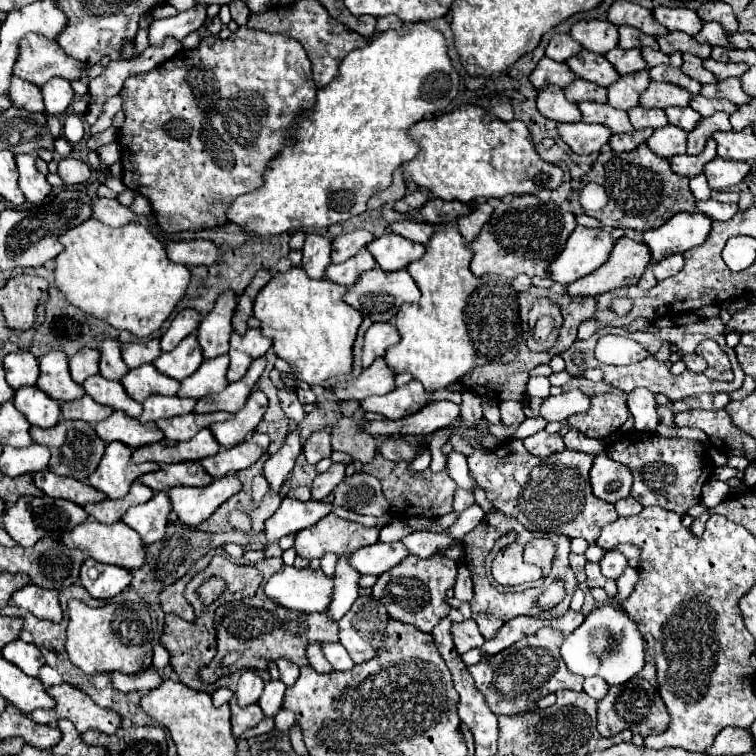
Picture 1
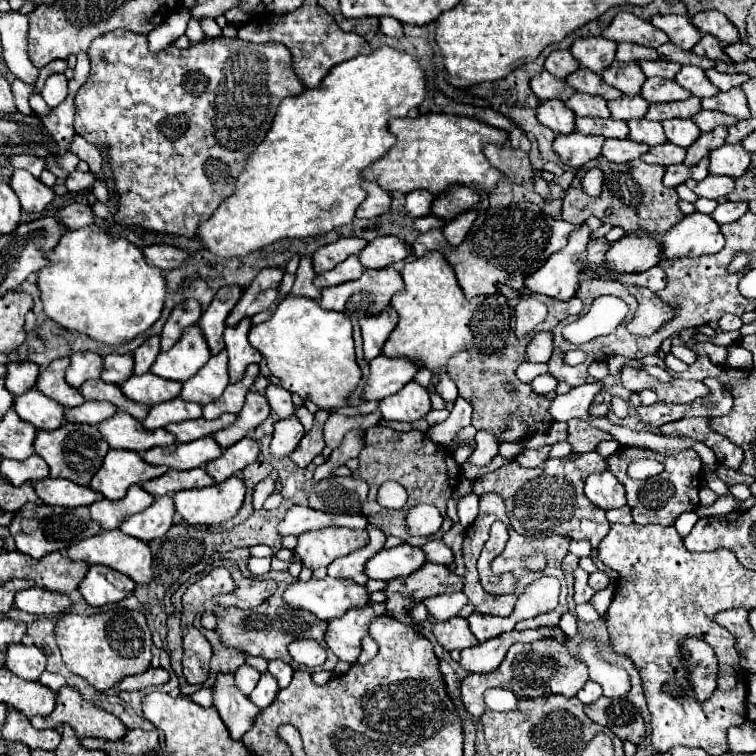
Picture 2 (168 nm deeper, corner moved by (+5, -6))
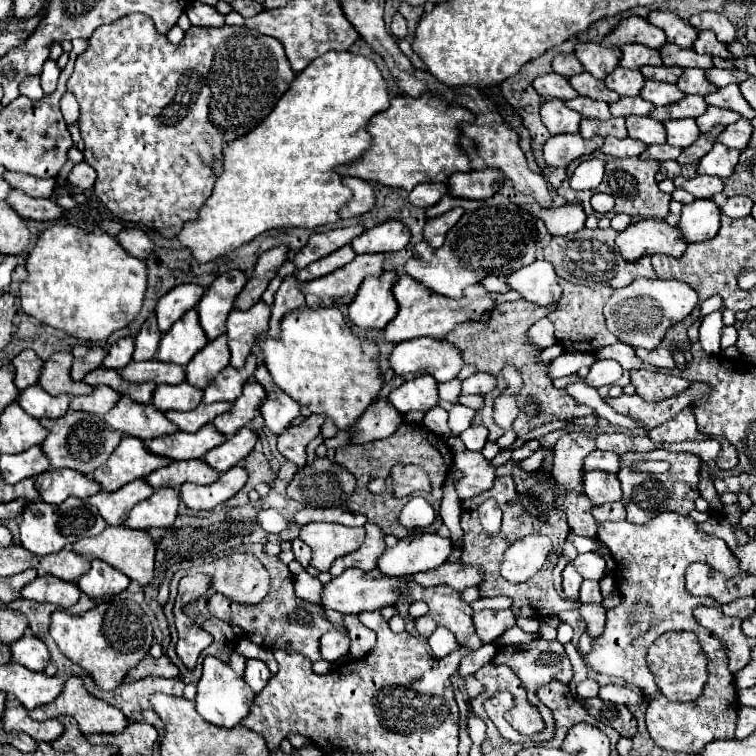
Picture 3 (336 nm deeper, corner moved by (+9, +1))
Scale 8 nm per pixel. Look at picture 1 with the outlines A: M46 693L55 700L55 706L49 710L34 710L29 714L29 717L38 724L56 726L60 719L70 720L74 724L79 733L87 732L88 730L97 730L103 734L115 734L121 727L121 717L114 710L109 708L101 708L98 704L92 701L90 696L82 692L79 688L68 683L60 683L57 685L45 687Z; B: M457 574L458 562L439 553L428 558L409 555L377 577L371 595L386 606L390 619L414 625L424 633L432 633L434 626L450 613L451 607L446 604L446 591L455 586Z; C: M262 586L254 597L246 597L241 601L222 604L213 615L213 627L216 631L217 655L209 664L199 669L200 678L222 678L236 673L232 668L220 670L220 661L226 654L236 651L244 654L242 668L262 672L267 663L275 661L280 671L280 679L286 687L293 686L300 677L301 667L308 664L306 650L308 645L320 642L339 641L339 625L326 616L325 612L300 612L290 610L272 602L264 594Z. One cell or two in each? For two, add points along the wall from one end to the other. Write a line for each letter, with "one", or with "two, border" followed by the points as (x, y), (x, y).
A: one
B: one
C: two, border (274, 660), (279, 657), (285, 657), (300, 667)

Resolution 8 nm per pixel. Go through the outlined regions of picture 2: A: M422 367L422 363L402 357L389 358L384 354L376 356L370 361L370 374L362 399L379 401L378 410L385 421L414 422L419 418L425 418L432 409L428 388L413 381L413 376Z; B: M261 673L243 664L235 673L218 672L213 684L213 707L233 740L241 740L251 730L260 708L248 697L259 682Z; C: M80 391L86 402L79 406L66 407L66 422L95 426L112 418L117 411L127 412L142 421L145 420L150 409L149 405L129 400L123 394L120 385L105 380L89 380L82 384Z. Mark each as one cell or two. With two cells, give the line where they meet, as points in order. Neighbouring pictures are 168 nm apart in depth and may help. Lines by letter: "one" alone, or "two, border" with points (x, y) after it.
A: two, border (412, 381), (409, 381), (400, 389), (379, 401)
B: two, border (234, 673), (234, 684), (247, 696)
C: two, border (86, 401), (105, 400), (111, 402), (118, 410)

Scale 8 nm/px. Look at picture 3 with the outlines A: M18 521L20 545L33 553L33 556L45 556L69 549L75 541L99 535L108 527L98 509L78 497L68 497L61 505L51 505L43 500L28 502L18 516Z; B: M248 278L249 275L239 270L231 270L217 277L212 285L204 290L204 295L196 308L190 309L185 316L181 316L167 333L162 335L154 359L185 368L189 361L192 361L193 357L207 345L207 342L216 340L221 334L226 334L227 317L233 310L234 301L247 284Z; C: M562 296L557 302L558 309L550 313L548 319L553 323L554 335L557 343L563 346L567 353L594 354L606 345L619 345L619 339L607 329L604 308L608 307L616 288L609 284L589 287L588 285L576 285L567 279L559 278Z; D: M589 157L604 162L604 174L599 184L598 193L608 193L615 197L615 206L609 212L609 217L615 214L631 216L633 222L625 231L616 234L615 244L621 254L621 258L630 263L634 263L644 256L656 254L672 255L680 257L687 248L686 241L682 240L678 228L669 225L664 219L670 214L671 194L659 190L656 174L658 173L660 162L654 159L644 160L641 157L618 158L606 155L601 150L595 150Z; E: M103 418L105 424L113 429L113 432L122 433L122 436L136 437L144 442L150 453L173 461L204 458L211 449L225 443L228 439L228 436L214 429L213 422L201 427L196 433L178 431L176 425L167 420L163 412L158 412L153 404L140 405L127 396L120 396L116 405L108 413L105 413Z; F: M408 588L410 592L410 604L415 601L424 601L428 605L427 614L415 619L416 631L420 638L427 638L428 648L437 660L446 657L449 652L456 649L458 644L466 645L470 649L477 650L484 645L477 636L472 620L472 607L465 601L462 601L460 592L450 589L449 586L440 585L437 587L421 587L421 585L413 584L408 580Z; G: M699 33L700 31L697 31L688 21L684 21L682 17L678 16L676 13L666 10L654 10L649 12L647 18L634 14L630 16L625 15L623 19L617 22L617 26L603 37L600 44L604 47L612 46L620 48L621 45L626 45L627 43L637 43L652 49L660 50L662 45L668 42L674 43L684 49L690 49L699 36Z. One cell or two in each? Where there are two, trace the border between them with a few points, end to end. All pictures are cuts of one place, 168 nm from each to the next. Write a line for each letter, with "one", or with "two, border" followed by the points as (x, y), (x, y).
A: one
B: two, border (196, 308), (197, 321), (208, 341)
C: one
D: two, border (663, 220), (647, 218), (633, 221)
E: two, border (177, 430), (169, 434), (147, 439), (144, 442)
F: two, border (427, 639), (438, 627), (442, 626), (454, 635), (458, 643)
G: two, border (646, 19), (662, 30), (666, 41)

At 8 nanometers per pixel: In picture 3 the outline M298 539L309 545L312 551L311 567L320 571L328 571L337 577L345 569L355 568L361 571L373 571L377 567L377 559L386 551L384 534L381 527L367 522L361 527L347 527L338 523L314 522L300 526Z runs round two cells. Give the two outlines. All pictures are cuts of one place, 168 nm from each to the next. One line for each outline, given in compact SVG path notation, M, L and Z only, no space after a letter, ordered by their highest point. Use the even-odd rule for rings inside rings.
M314 522L300 526L298 539L312 551L311 567L328 571L333 561L361 547L366 536L364 526L347 527L338 523Z
M367 522L364 525L366 536L363 544L359 549L342 555L333 561L329 572L332 577L337 577L345 571L345 569L355 568L361 571L373 571L377 567L377 559L386 551L386 543L384 542L384 534L381 527L374 523Z

